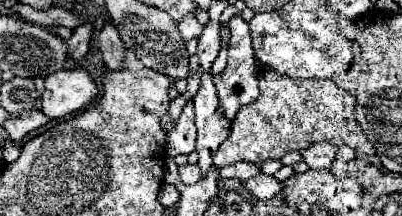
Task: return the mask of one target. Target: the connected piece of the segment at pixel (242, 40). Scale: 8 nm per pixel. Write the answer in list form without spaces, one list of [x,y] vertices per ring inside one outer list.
[[[233,16],[229,22],[229,30],[231,30],[231,42],[229,42],[229,58],[227,58],[227,66],[221,74],[213,76],[213,84],[217,88],[217,96],[219,96],[219,106],[221,106],[221,114],[229,120],[235,118],[235,114],[243,108],[253,104],[259,98],[259,64],[253,56],[253,46],[251,46],[251,34],[249,34],[249,26],[241,16]]]

